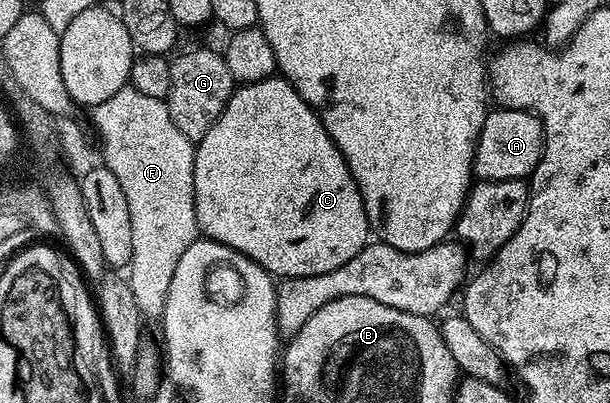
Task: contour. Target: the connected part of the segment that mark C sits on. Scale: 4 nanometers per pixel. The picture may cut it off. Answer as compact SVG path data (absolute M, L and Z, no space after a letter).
M281 74L235 87L224 110L194 149L194 197L199 233L207 240L232 246L275 278L328 274L356 258L372 236L362 191L336 142Z

